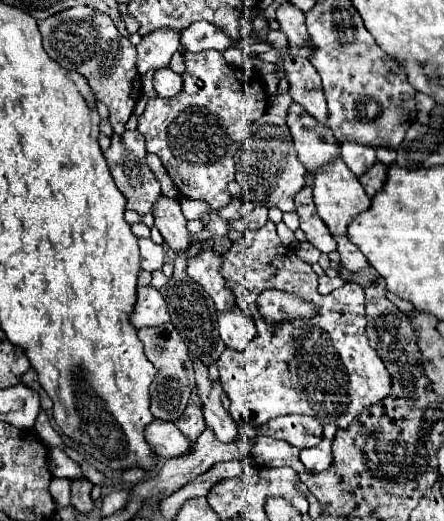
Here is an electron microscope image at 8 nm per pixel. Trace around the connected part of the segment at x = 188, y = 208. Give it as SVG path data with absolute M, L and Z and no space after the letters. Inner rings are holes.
M181 197L181 211L183 211L183 217L185 219L199 219L201 217L201 213L205 213L205 211L209 211L209 207L207 207L207 203L199 203L199 201L195 201L195 199L187 199L187 197Z

